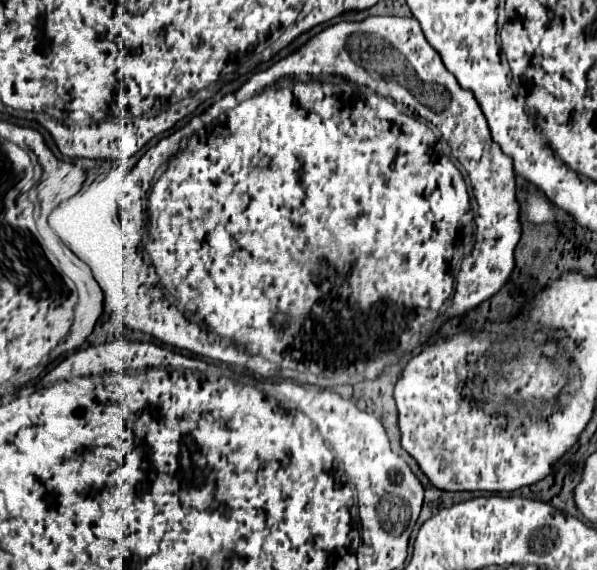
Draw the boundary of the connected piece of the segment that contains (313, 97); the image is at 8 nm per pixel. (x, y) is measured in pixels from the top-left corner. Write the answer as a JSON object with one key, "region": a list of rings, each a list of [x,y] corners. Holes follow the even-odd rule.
{"region":[[[368,16],[362,22],[344,20],[344,22],[332,24],[324,28],[322,32],[318,32],[314,38],[310,38],[306,44],[290,52],[286,58],[274,62],[268,70],[256,72],[238,92],[230,96],[230,100],[234,100],[236,104],[230,102],[228,108],[220,104],[216,104],[216,108],[210,106],[208,124],[202,124],[200,128],[184,136],[182,138],[184,146],[178,148],[174,156],[162,154],[162,160],[166,160],[166,170],[152,184],[150,196],[148,196],[148,240],[146,244],[142,244],[144,234],[138,234],[138,238],[134,238],[132,244],[128,240],[130,250],[134,248],[134,250],[146,252],[144,256],[146,272],[142,274],[144,278],[142,278],[140,290],[136,292],[130,290],[130,300],[128,300],[128,294],[124,294],[122,302],[118,302],[116,298],[116,304],[114,304],[114,296],[110,298],[110,292],[108,292],[108,300],[106,300],[106,308],[118,314],[128,328],[138,330],[142,334],[150,334],[158,342],[168,344],[172,348],[188,350],[192,354],[212,358],[224,364],[248,368],[254,374],[260,374],[264,378],[280,378],[280,380],[292,380],[298,384],[314,384],[318,388],[334,388],[342,384],[358,384],[364,380],[376,380],[386,366],[396,364],[402,356],[414,352],[424,342],[428,342],[428,338],[434,336],[446,320],[454,316],[466,316],[470,310],[474,310],[476,306],[480,306],[482,302],[498,294],[504,288],[506,280],[512,276],[512,270],[516,266],[514,250],[522,236],[520,202],[516,198],[516,176],[514,176],[512,160],[492,140],[490,128],[484,120],[484,114],[480,112],[480,106],[474,94],[470,90],[460,88],[456,78],[444,68],[440,54],[428,44],[420,24],[412,16],[410,18]],[[320,74],[338,74],[338,76],[328,76],[328,80],[312,80],[312,78],[320,78]],[[358,84],[360,86],[368,84],[374,92],[380,92],[382,96],[374,94],[370,88],[358,88]],[[398,104],[408,108],[410,114],[404,114]],[[452,156],[460,160],[462,168],[466,170],[470,178],[470,184],[474,188],[474,196],[478,202],[476,212],[470,204],[468,182],[464,180],[462,170],[458,168],[458,162]]]}

